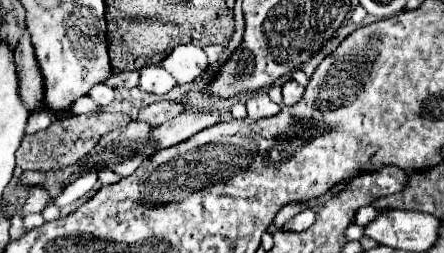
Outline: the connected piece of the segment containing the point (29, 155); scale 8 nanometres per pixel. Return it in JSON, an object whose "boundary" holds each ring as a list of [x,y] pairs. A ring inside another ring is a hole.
{"boundary":[[[99,113],[99,115],[73,115],[69,119],[57,121],[43,131],[25,135],[21,147],[17,149],[17,165],[23,171],[57,171],[75,163],[81,163],[83,157],[99,143],[99,139],[111,129],[127,125],[131,119],[121,113]]]}

